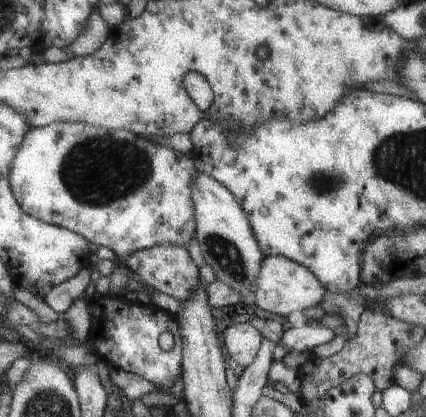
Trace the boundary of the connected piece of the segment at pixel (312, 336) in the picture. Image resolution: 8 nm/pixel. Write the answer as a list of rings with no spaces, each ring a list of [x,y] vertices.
[[[309,322],[306,326],[283,331],[278,344],[285,348],[287,354],[306,356],[312,353],[313,348],[333,340],[335,336],[332,328],[321,326],[320,322]]]

